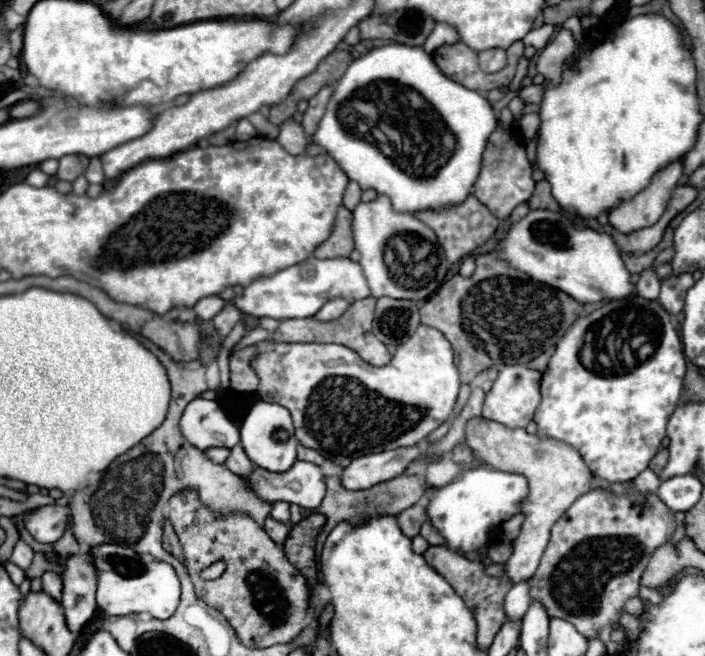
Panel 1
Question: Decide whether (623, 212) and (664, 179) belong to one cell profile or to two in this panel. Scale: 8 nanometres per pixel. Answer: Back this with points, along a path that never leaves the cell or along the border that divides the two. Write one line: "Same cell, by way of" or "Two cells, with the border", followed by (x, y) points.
Same cell, by way of (644, 197)

